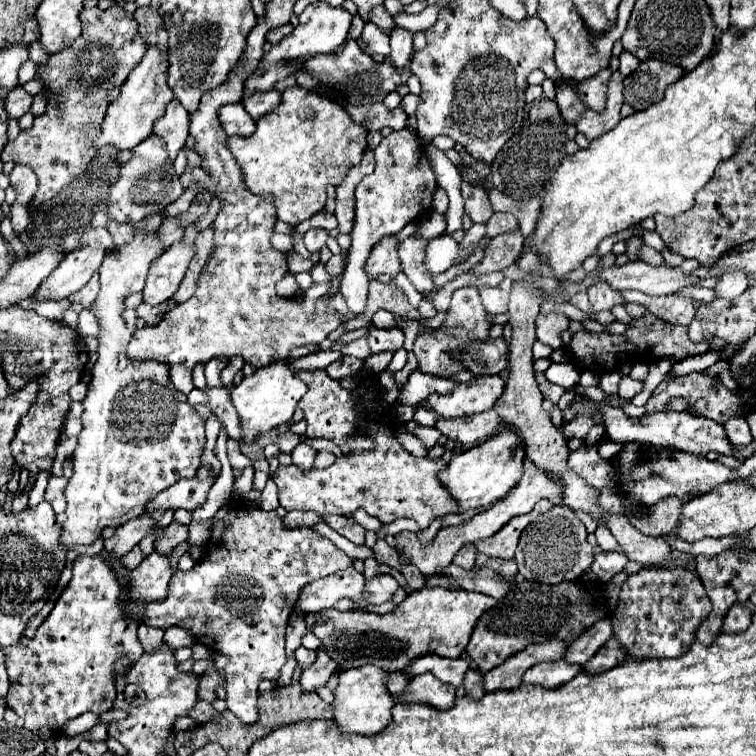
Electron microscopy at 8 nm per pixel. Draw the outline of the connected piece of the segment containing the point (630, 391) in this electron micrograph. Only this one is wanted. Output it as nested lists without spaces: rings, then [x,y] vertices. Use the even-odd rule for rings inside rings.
[[[622,377],[620,379],[620,387],[618,387],[618,399],[620,401],[628,401],[634,395],[638,395],[642,391],[644,383],[642,381],[634,381],[632,377]]]

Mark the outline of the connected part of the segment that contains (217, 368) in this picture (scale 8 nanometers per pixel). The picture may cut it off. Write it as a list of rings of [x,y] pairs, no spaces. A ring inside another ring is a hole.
[[[217,357],[211,359],[204,366],[204,374],[206,377],[206,383],[208,388],[222,387],[221,373],[227,366],[229,359],[226,357]]]

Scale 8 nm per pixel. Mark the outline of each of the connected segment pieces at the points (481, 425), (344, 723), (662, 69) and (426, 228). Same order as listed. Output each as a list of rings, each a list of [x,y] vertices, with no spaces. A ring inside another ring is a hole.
[[[488,409],[480,415],[470,415],[464,419],[438,419],[434,427],[448,439],[454,439],[462,445],[474,445],[496,435],[502,427],[502,419],[496,415],[496,411]]]
[[[372,665],[346,669],[340,673],[338,687],[334,689],[334,701],[330,705],[334,711],[332,721],[338,725],[342,733],[356,733],[370,737],[380,733],[384,727],[388,727],[388,723],[392,721],[390,709],[396,701],[386,689],[386,675],[388,673],[384,673],[380,667],[372,667]]]
[[[648,59],[648,61],[642,61],[638,71],[634,71],[632,75],[628,75],[624,79],[624,101],[632,105],[632,109],[646,109],[650,105],[654,105],[656,101],[660,101],[664,97],[664,91],[668,85],[676,83],[686,71],[670,71],[670,65],[664,63],[664,61],[658,61],[658,59]]]
[[[430,213],[418,227],[418,231],[414,233],[414,237],[420,237],[420,239],[434,239],[434,237],[440,237],[444,233],[444,225],[446,225],[446,217],[440,215],[440,213]]]

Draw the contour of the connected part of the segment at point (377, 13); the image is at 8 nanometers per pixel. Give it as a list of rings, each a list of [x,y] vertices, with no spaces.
[[[378,5],[378,7],[372,9],[372,19],[370,19],[370,21],[376,23],[384,33],[390,33],[390,31],[396,27],[394,17],[384,9],[384,5]]]

